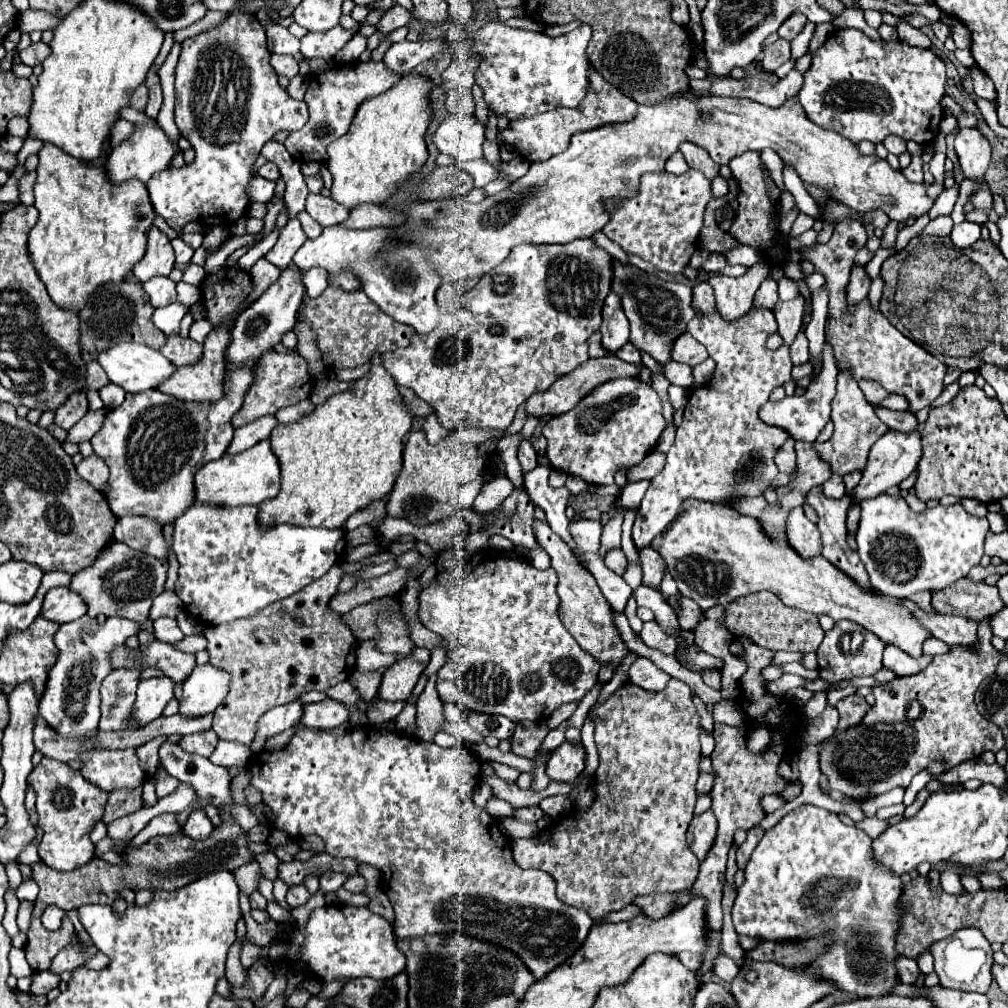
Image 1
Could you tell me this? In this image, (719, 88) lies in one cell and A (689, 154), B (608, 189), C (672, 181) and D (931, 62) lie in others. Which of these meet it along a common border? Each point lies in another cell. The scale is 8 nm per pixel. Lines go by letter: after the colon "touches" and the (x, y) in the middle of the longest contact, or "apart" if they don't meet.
A: apart
B: touches (754, 100)
C: apart
D: touches (801, 84)

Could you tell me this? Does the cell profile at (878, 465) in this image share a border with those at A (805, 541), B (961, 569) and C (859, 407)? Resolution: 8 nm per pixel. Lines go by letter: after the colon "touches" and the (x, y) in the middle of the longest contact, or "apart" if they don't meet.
A: apart
B: touches (870, 498)
C: touches (871, 447)

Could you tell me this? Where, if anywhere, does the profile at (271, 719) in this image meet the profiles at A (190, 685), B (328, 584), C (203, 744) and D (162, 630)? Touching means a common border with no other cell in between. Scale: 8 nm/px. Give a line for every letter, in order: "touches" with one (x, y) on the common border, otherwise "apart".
A: apart
B: touches (266, 712)
C: apart
D: apart

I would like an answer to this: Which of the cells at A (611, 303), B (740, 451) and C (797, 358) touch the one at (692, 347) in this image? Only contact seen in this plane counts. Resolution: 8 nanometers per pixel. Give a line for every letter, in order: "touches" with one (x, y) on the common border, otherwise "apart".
A: apart
B: touches (699, 342)
C: apart

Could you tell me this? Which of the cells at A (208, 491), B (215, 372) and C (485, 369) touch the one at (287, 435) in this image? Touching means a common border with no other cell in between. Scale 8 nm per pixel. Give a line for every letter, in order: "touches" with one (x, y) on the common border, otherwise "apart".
A: touches (279, 473)
B: apart
C: touches (387, 370)

